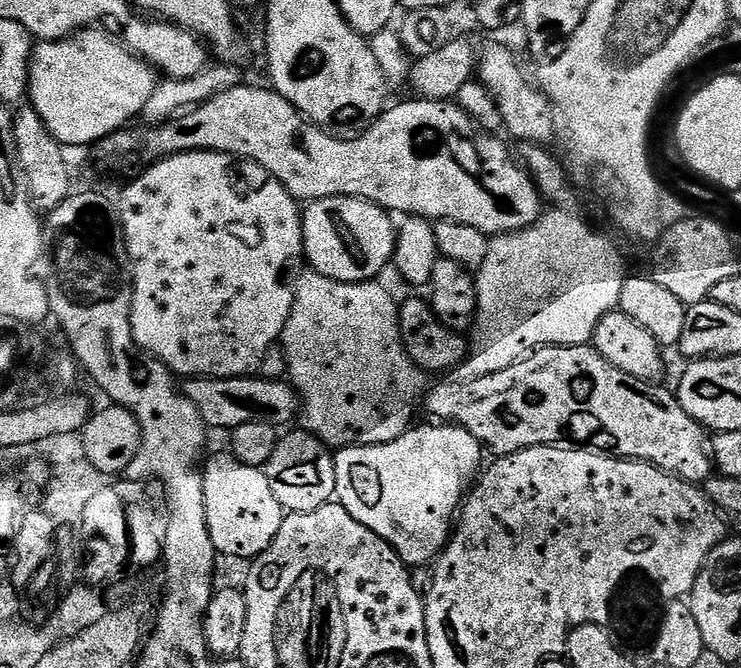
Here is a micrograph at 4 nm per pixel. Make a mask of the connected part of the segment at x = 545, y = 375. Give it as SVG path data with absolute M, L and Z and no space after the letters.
M591 343L557 348L538 348L498 374L477 380L436 384L427 389L422 408L436 422L451 422L464 428L497 457L509 456L534 446L555 444L579 446L593 452L607 452L622 460L642 460L664 472L671 472L688 484L702 486L714 475L712 440L709 433L686 410L682 410L675 391L667 392L656 382L639 380L618 366L610 366Z

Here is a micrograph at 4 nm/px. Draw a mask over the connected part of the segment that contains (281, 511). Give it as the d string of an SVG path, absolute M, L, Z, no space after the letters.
M224 452L218 453L217 456L209 455L202 468L206 522L210 530L210 538L221 557L233 556L236 560L251 562L267 550L270 542L274 542L274 538L278 538L278 530L282 530L286 509L280 505L278 498L274 498L274 490L270 490L268 473L265 469L246 466L246 462L238 462L236 456Z

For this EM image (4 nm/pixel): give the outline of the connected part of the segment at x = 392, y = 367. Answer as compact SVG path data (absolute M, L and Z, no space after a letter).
M308 270L300 277L300 284L296 287L296 297L292 313L288 319L288 324L284 327L282 337L282 347L284 357L288 359L287 375L290 377L290 383L296 389L302 401L302 420L304 416L303 427L311 432L316 439L323 444L328 445L329 449L337 450L352 445L386 444L394 442L404 432L413 427L412 415L421 403L422 397L426 392L425 373L413 364L412 359L406 354L404 345L398 339L398 321L400 310L398 300L395 300L386 289L380 285L380 282L369 282L366 284L347 284L326 278L322 274Z

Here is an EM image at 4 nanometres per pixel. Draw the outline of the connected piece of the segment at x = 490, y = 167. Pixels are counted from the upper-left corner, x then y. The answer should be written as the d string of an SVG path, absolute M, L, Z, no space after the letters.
M244 87L225 88L224 91L217 92L206 103L169 120L168 123L149 127L147 129L149 132L144 136L145 154L152 156L151 158L163 158L165 156L174 156L178 152L225 152L228 156L239 156L241 160L254 162L258 166L262 166L270 174L274 174L274 178L278 178L278 182L282 182L282 186L286 186L288 193L298 202L311 202L313 200L321 200L322 198L330 198L331 196L360 196L364 200L369 200L371 204L377 204L377 206L389 214L401 212L401 217L404 218L423 216L424 219L433 222L437 220L462 222L466 226L474 226L474 230L482 230L482 234L486 234L489 238L506 236L509 232L520 232L522 229L531 226L531 224L535 224L542 215L542 207L540 208L542 197L540 192L536 189L535 182L529 175L528 169L523 167L520 160L514 155L513 149L508 149L500 141L501 137L499 135L489 134L482 131L481 128L477 128L476 123L455 102L411 98L412 100L406 101L405 104L394 105L395 103L393 103L391 106L385 107L382 115L361 136L341 138L330 135L323 128L312 123L307 116L303 116L294 105L286 102L286 98L282 98L271 87Z

